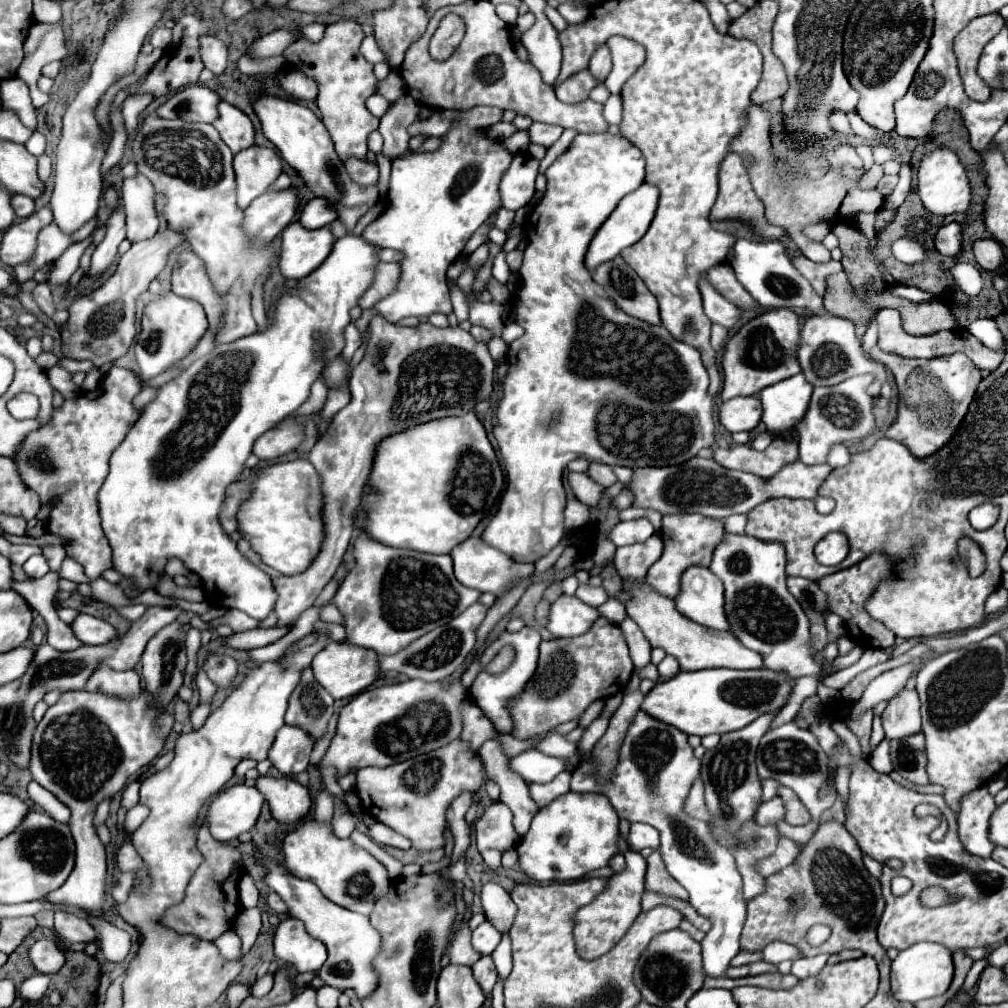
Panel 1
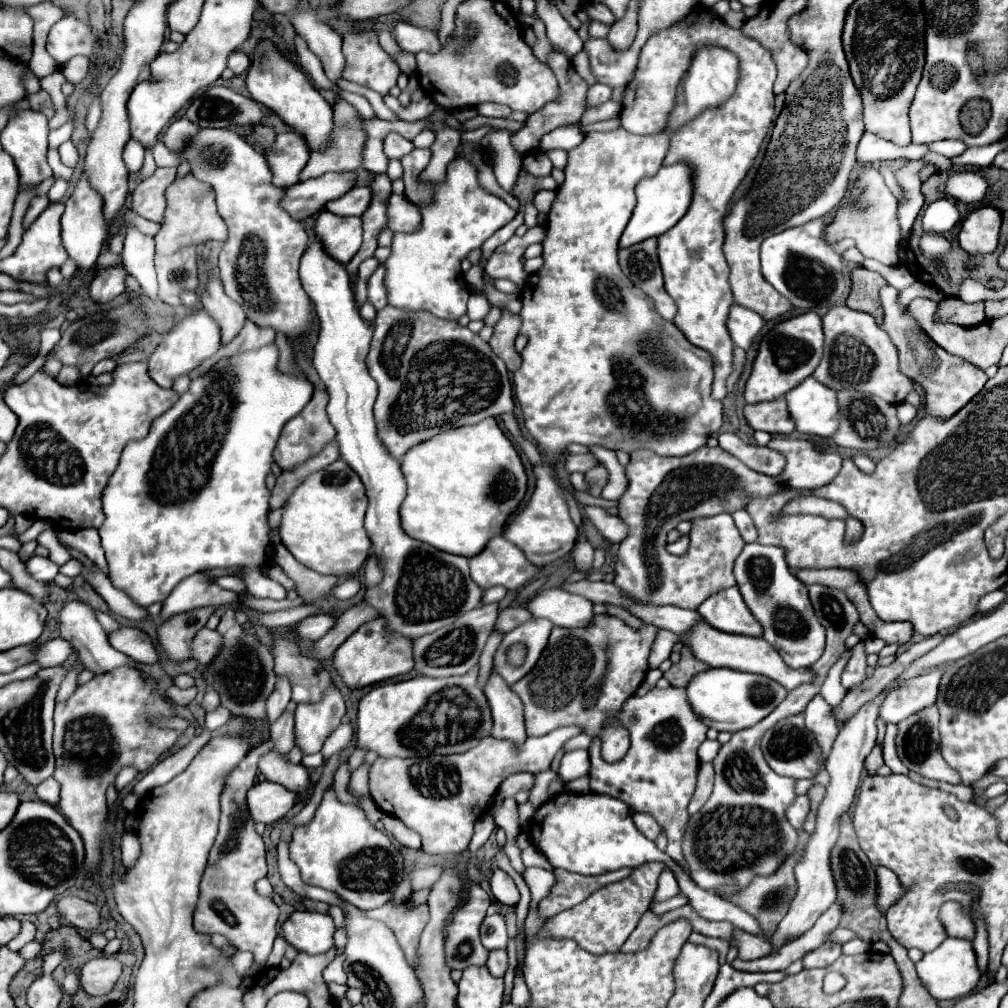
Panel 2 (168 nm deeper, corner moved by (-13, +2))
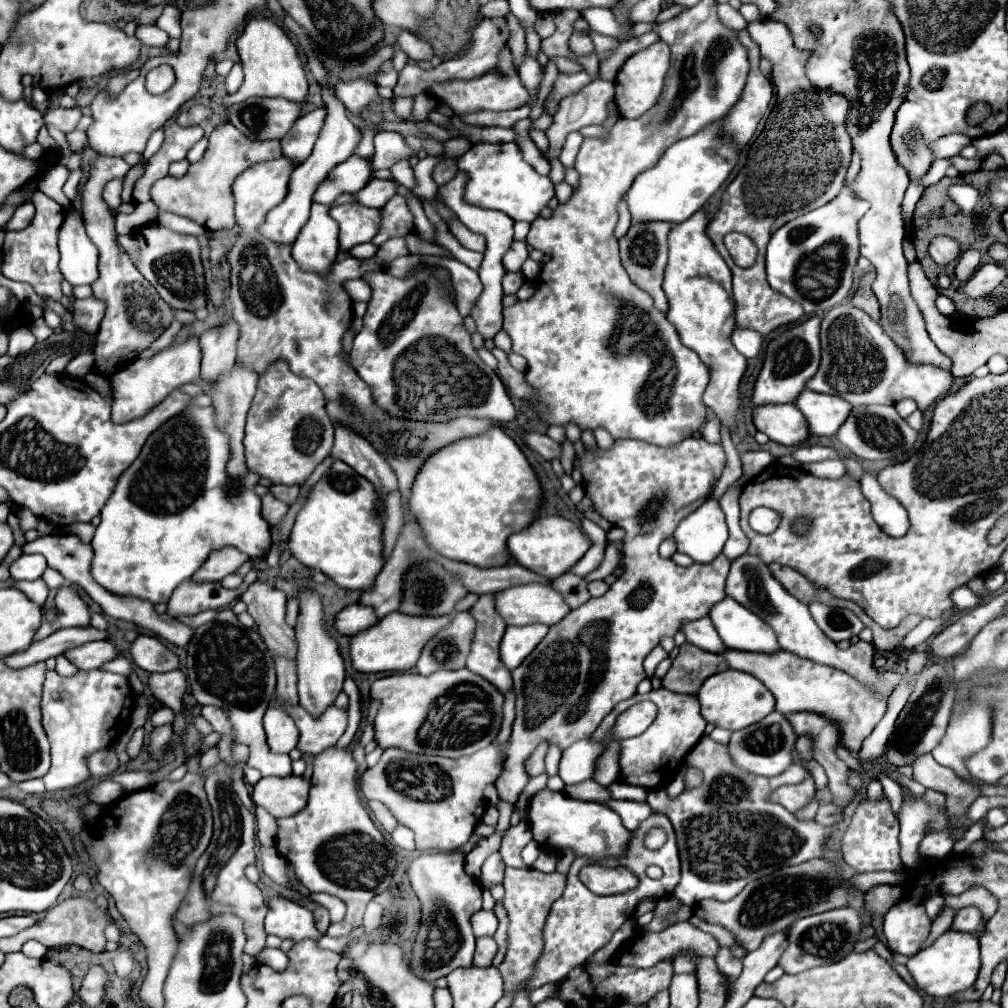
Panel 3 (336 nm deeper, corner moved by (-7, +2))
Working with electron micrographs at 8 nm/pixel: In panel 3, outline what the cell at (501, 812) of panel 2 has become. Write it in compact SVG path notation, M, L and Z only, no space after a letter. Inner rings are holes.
M506 868L504 890L506 890L504 908L508 910L508 916L510 916L508 954L506 954L504 964L500 964L498 970L504 976L504 990L510 990L532 974L532 964L536 962L536 958L542 952L542 928L544 928L546 916L548 916L552 904L566 890L566 874L560 874L558 870L552 874L544 874L538 870Z

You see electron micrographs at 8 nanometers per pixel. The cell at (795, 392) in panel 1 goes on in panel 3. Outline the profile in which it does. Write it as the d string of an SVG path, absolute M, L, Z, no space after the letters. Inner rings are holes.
M808 388L796 398L796 408L804 414L808 430L814 436L834 436L850 414L850 404L840 396L810 392Z

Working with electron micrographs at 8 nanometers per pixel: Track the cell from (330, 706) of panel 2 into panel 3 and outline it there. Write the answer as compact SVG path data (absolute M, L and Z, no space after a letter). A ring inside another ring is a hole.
M300 588L300 616L296 624L296 640L298 640L298 696L300 706L312 714L314 718L322 716L326 708L330 708L336 696L342 692L342 684L346 678L344 660L340 658L336 642L324 628L322 618L322 602L320 596L308 588Z

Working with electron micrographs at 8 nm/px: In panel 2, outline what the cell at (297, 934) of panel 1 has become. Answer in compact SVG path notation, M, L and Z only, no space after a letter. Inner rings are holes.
M294 910L282 922L282 934L298 952L320 954L334 946L334 922L328 914Z

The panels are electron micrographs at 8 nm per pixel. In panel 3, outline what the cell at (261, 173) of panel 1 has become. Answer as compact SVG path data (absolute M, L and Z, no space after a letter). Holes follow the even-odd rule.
M316 108L304 116L300 116L294 122L294 128L290 128L290 132L280 140L282 144L282 156L288 158L292 164L300 164L302 160L306 160L306 156L310 156L314 142L318 138L318 132L322 128L326 110L324 108Z

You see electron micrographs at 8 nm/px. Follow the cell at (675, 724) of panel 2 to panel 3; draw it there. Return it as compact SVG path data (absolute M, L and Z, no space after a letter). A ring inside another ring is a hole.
M658 688L658 690L652 690L644 696L634 694L630 700L620 702L614 708L614 712L610 712L602 720L600 728L592 734L594 742L600 742L600 744L608 742L608 734L614 728L616 718L624 710L628 710L630 706L634 706L638 702L644 702L644 700L654 702L658 706L658 714L656 714L654 722L640 736L618 740L618 746L620 746L620 758L618 758L620 776L618 776L618 780L622 780L624 784L630 784L630 786L640 786L644 790L656 790L656 788L664 788L666 782L670 782L678 774L680 766L684 764L686 754L702 738L704 728L706 728L706 720L700 716L700 704L698 704L696 696L680 696L680 694L670 692L666 688Z

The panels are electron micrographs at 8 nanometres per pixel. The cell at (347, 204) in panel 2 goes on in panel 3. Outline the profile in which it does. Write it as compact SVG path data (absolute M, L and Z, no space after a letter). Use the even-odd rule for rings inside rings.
M372 178L360 192L354 194L354 202L368 208L382 208L394 194L396 194L396 188L390 180Z

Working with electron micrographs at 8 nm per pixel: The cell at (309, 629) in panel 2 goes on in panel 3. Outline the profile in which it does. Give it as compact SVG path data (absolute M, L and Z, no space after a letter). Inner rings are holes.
M352 604L352 606L346 606L342 608L336 618L334 618L334 628L338 634L342 636L352 636L360 630L366 630L370 628L372 624L376 624L378 618L374 614L372 608L368 606L360 606L360 604Z

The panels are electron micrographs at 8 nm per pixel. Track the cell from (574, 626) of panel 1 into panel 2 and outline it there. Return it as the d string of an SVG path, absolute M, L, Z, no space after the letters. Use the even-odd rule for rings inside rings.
M544 588L534 594L524 608L536 618L548 618L562 628L582 628L586 626L594 612L592 602L582 596L564 592L562 588Z

